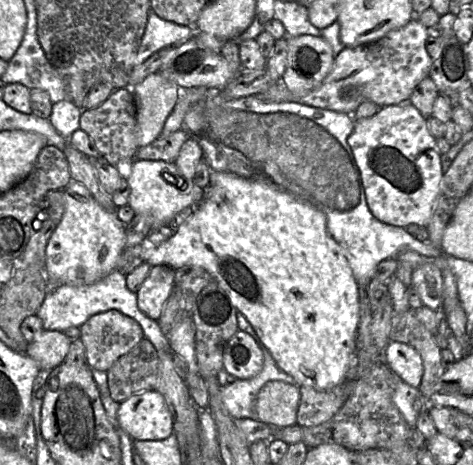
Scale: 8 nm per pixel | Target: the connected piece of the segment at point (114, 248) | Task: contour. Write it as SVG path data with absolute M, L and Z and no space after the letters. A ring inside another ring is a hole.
M71 179L63 191L65 212L46 248L45 275L57 285L90 285L117 269L125 244L125 225L117 215L102 208L81 183Z

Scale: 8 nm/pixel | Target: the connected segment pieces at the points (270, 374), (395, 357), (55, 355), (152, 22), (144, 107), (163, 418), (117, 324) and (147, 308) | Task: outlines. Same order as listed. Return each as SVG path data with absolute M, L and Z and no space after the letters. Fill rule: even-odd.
M260 347L263 352L264 364L262 370L250 379L236 379L233 383L221 386L221 397L225 408L232 418L249 418L256 420L254 403L260 389L270 381L281 381L288 384L296 385L296 381L292 376L282 371L275 363L270 352L266 347Z
M389 341L385 348L384 362L405 383L419 388L423 375L423 362L416 349L404 343Z
M43 329L27 344L25 354L38 362L41 370L53 370L64 362L71 341L64 332Z
M150 9L134 65L142 64L150 55L163 48L180 45L196 37L194 36L193 27L164 20Z
M159 71L131 88L136 106L137 144L146 146L157 139L174 109L179 86Z
M147 390L120 403L119 427L133 440L163 440L173 433L172 414L161 393Z
M111 309L91 316L80 327L79 337L85 347L88 366L91 369L108 372L119 357L128 353L144 338L144 334L133 318Z
M166 265L151 268L137 292L138 308L149 318L158 320L175 287L176 270Z

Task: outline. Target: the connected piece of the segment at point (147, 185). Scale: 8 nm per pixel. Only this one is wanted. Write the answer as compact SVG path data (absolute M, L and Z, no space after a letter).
M134 160L130 176L127 178L130 186L128 206L136 214L148 214L153 218L153 228L170 223L170 220L181 210L195 207L204 199L204 189L194 181L185 183L185 179L174 162L161 160Z

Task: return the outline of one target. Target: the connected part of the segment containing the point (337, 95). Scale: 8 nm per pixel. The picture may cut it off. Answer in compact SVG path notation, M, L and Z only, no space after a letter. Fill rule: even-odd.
M416 17L405 26L392 30L379 40L357 47L344 47L334 58L332 68L322 82L305 95L294 95L282 81L256 94L266 102L298 102L304 105L354 114L364 102L385 107L409 102L415 87L429 76L433 60L426 50L430 31Z

